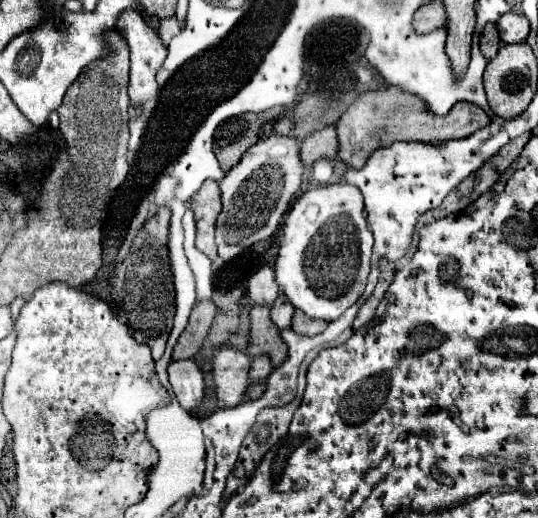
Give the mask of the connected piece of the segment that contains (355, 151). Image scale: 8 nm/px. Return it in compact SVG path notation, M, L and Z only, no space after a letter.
M384 88L376 92L360 94L336 124L338 132L338 158L350 168L362 168L368 156L382 146L394 142L424 142L442 144L446 140L462 140L490 122L486 112L474 104L458 102L446 116L432 116L426 112L422 100L410 96L398 88Z

